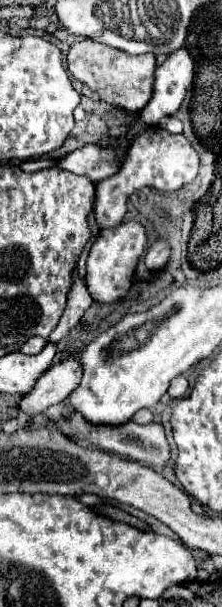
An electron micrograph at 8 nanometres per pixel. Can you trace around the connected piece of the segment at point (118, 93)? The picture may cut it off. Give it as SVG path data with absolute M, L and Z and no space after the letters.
M85 38L71 46L71 50L67 54L67 62L69 62L71 74L79 82L87 84L93 92L97 92L99 98L107 104L115 104L115 106L123 106L125 110L139 112L153 94L153 74L157 68L155 54L131 56L117 48L111 48L101 42L93 42L93 40Z

